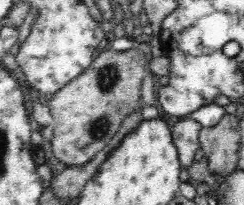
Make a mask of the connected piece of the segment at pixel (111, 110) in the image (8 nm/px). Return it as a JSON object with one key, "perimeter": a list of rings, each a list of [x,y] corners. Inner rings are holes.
{"perimeter":[[[146,48],[103,51],[94,57],[91,67],[49,97],[46,105],[54,120],[51,143],[59,161],[67,167],[89,163],[109,145],[123,121],[142,109],[140,87],[148,72],[148,58]]]}

